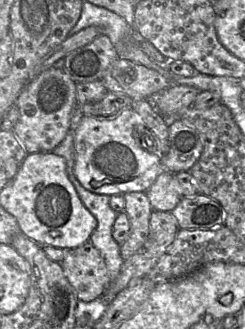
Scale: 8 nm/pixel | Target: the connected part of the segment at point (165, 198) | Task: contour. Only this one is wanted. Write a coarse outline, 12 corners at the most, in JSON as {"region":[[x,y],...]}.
{"region":[[164,170],[146,191],[153,210],[171,212],[183,198]]}

